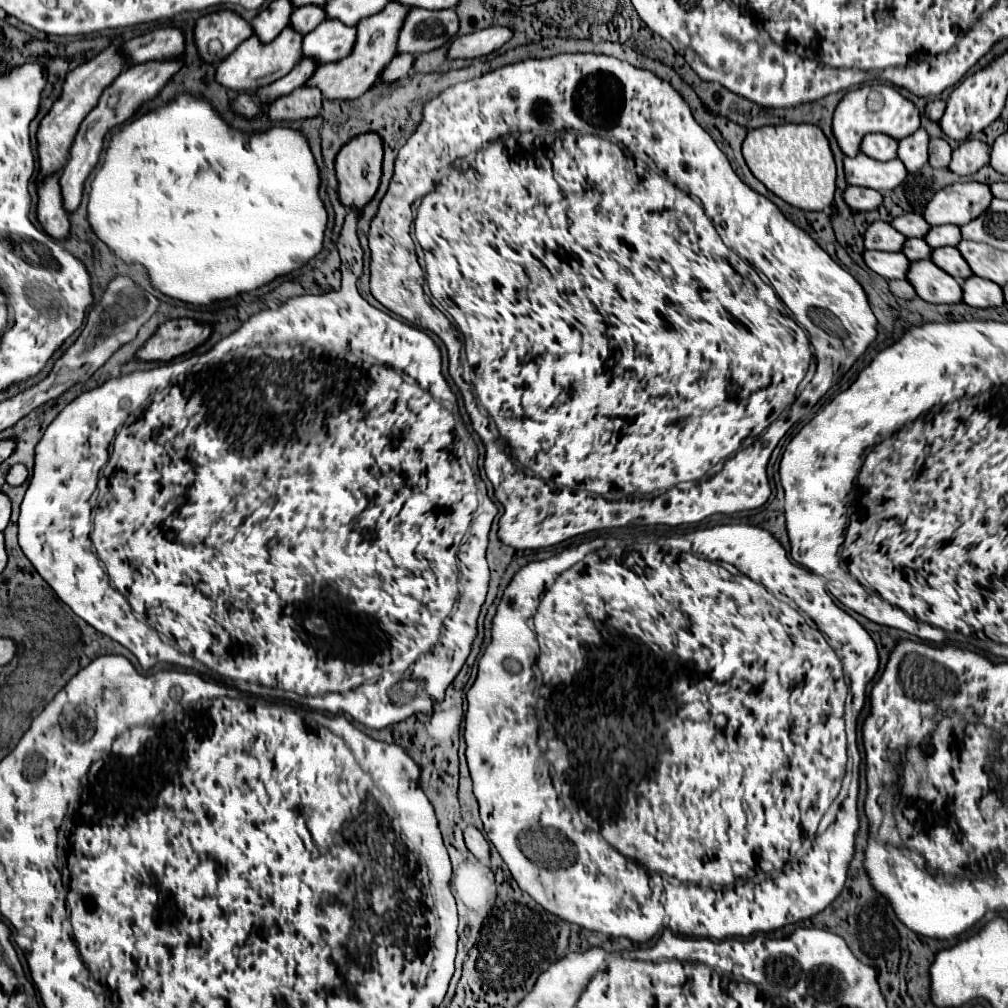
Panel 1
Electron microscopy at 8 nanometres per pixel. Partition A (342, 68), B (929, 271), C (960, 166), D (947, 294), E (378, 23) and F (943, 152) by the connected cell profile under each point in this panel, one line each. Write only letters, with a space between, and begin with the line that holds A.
A E
B D
C
F

